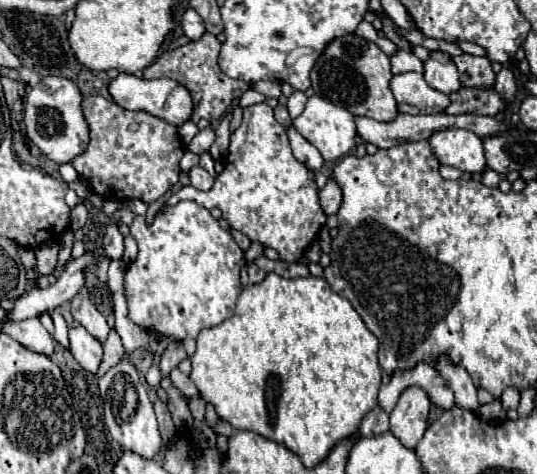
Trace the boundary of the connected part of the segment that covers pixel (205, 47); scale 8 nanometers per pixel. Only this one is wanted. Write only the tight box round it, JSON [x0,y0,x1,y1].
[143,33,249,121]

